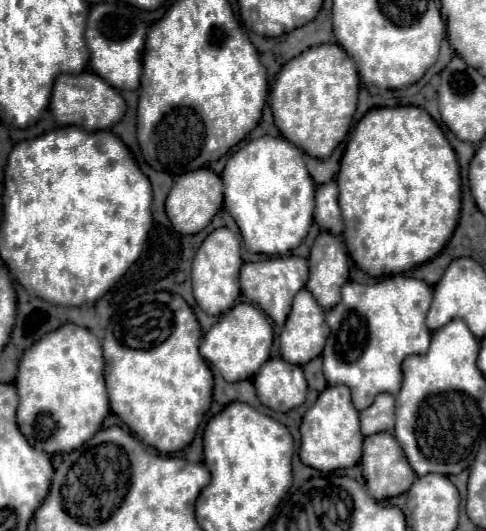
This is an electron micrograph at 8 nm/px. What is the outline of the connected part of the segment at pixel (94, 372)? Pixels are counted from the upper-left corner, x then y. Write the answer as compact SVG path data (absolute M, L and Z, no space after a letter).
M66 323L44 335L24 351L16 389L20 397L18 427L34 449L48 455L78 449L94 437L104 417L110 413L104 383L104 357L98 337L74 323Z

